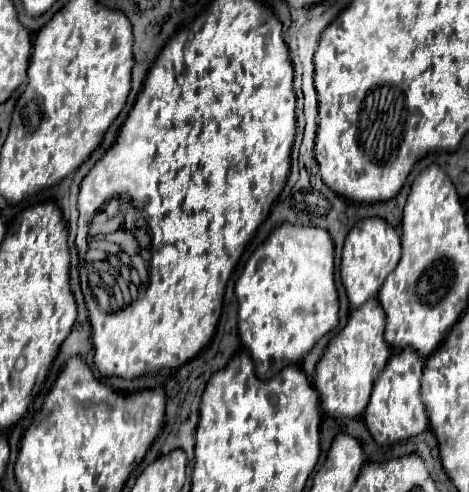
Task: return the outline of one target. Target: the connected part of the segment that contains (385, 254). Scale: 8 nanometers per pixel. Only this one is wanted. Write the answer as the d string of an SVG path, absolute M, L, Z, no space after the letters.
M369 217L355 223L355 227L349 231L345 239L343 261L341 261L341 281L345 285L345 291L353 309L361 307L371 297L377 297L379 287L383 285L389 271L397 267L399 257L401 257L399 231L391 227L385 219Z

